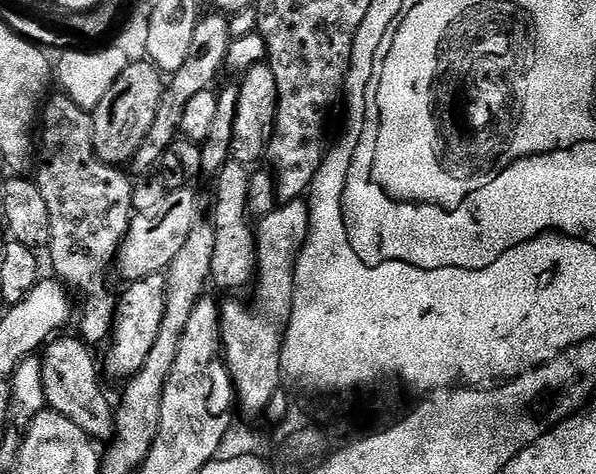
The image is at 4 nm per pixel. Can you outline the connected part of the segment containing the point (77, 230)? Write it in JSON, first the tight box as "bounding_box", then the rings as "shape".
{"bounding_box":[33,92,135,348],"shape":[[[62,92],[52,93],[46,99],[41,110],[41,149],[37,154],[37,169],[33,174],[33,181],[39,186],[41,196],[49,210],[51,221],[51,266],[55,269],[54,277],[66,284],[76,295],[83,297],[83,311],[78,311],[78,337],[91,348],[97,348],[106,343],[115,326],[115,312],[117,309],[117,294],[111,291],[106,282],[107,273],[111,266],[116,265],[119,249],[123,247],[125,236],[131,227],[131,219],[135,214],[133,208],[134,185],[129,181],[123,182],[123,170],[117,166],[110,166],[101,160],[93,144],[93,124],[91,114],[83,110],[76,102]]]}

